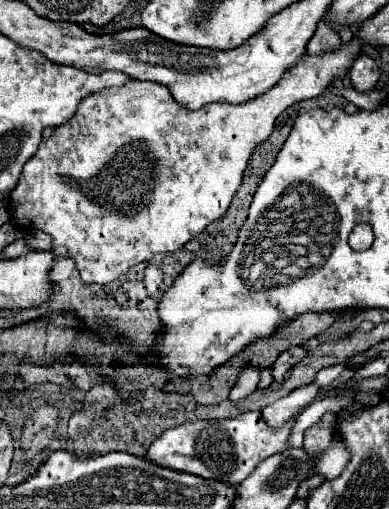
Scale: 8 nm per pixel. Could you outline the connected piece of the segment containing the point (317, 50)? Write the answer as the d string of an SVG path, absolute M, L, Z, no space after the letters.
M322 20L312 36L312 40L308 42L306 54L308 56L328 56L332 52L336 52L336 48L340 46L340 36L334 34L334 30L330 30L330 26L326 26L326 22Z

